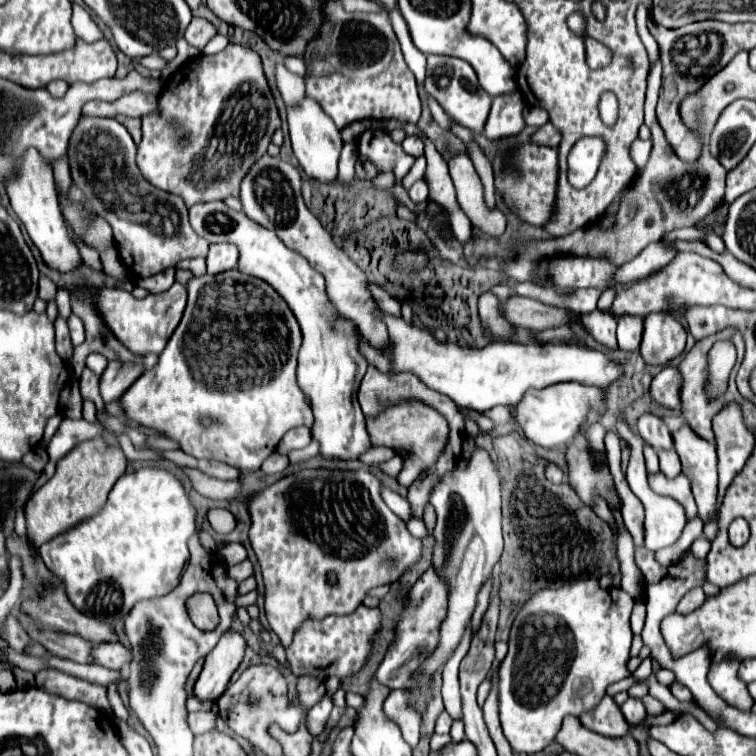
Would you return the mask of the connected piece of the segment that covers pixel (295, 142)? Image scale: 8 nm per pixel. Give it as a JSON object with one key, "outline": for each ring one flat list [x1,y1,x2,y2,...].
{"outline":[[304,96,298,104,286,106,288,114,288,126,290,126,290,140,292,140,292,150,304,168,304,172,312,178,320,180,334,180,338,174,338,156,342,150,342,140,338,134,338,128,328,120,328,116,322,112,320,104,316,100]]}

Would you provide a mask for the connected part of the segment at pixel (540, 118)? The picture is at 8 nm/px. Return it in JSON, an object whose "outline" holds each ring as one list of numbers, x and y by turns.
{"outline":[[528,106,528,108,524,108,524,122,526,122,528,126,538,128,538,126,542,126,542,124,548,122,548,112,540,110,538,106,532,106,532,108]]}

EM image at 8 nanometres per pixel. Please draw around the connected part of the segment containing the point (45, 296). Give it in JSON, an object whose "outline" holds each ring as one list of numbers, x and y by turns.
{"outline":[[40,276,40,298,42,300,52,300,56,294,56,284,48,276]]}

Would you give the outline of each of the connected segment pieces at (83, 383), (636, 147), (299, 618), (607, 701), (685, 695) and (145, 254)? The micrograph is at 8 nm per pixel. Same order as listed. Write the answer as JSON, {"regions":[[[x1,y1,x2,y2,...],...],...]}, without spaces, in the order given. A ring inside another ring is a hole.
{"regions":[[[84,368,82,376,78,379,80,394,84,400,92,400,92,402,102,400,100,392,98,392,98,380,100,378,96,374,92,374,88,368]],[[636,138,632,142,632,148,630,148,630,156,634,160,634,164,638,166,638,170,642,170,650,158,650,152,652,152,652,140,640,140]],[[302,468,246,498,252,520,248,540,256,552,264,578,264,612,284,648,306,618,318,620,330,614,350,614,372,588,398,582,408,568,420,562,422,540,414,538,406,524,384,504,382,490,382,480,364,468],[330,572,336,574,336,582,328,580]],[[608,694,600,700,600,704,596,708,582,712,578,718,588,730,594,730,594,732,610,736,610,738,626,736,628,728,630,728,628,722,624,720,620,708]],[[673,682,671,685,668,686,671,693,682,702,694,702,695,699,686,686,679,684,678,682]],[[88,118,80,120,76,126,76,132,72,132,72,140,68,146,68,160,70,160,70,170,72,170,72,180,74,184,84,192,88,204,96,210,98,216,102,216,114,232,114,240,118,246,118,254,122,258,122,264,126,268,132,268,136,276,152,276,162,272,164,268,176,266,184,258,196,258,196,256,206,256,208,254,208,240,200,238,194,228,188,222,188,208,178,196,172,196,168,192,160,192,158,188,152,188,138,172,136,162,136,146,128,130,116,120,116,118],[130,216,162,216,160,220,160,234,154,232,148,224,132,222]]]}

